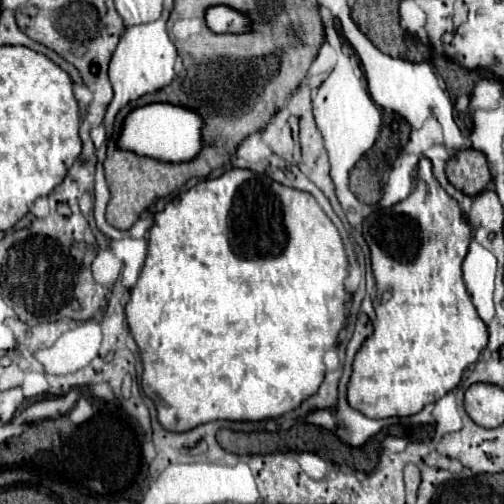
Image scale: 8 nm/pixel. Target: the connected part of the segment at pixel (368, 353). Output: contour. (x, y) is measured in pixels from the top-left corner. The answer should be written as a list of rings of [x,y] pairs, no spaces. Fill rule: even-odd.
[[[422,157],[418,165],[418,183],[410,197],[390,209],[376,209],[364,221],[362,231],[372,251],[378,305],[374,333],[362,343],[354,357],[354,373],[348,383],[348,403],[372,419],[408,417],[452,391],[460,383],[464,371],[478,361],[488,343],[486,325],[478,317],[462,279],[462,261],[472,239],[472,225],[462,213],[458,201],[450,197],[432,175],[432,163]]]

